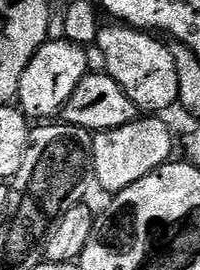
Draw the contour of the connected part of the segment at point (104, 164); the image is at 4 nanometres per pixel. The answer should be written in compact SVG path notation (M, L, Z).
M147 114L142 118L129 122L125 126L117 126L113 130L94 133L91 141L91 170L96 185L114 194L133 186L133 182L141 182L149 174L156 172L162 164L172 159L171 151L177 148L177 140L171 137L171 128L155 114Z

